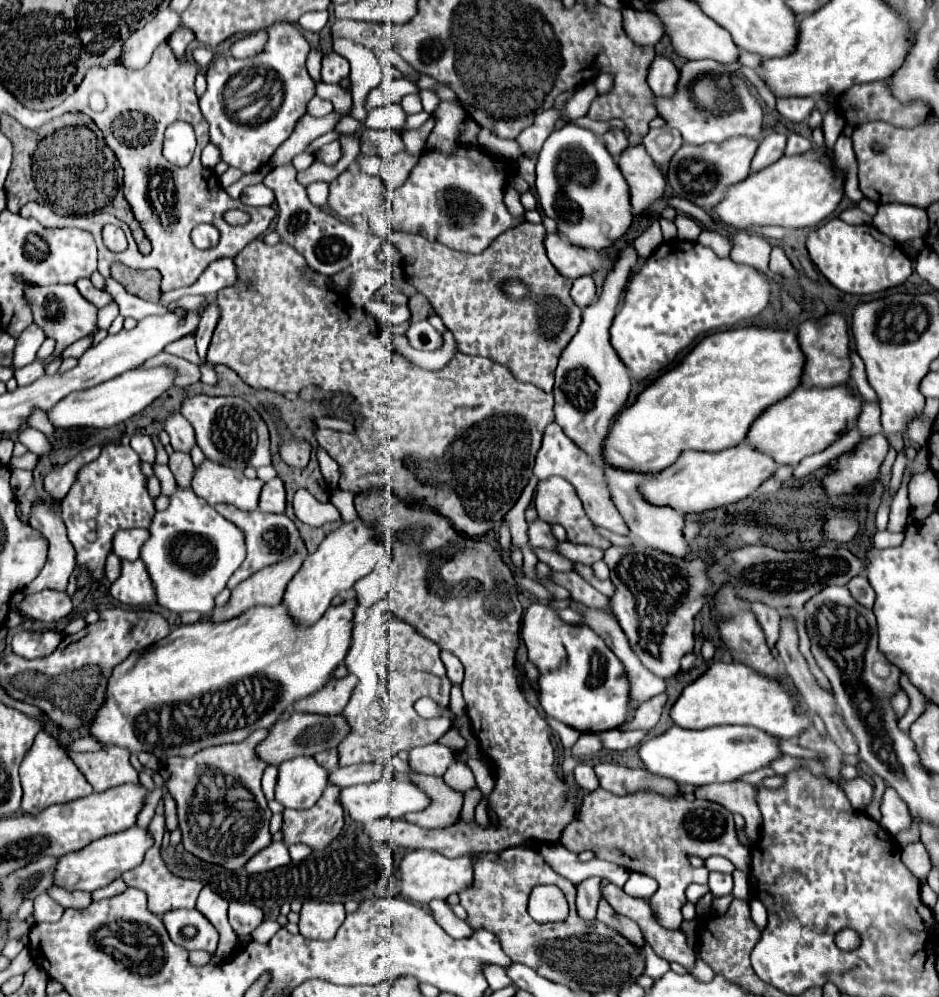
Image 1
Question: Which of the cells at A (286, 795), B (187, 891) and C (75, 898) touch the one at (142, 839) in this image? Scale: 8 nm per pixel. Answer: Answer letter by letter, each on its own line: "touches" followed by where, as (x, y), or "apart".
A: apart
B: touches (144, 853)
C: touches (71, 890)

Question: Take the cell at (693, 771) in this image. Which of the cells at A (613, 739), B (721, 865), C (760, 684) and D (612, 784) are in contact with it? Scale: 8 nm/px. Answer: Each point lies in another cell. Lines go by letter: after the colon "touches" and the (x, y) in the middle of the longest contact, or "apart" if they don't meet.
A: touches (640, 742)
B: apart
C: touches (729, 724)
D: touches (657, 775)

